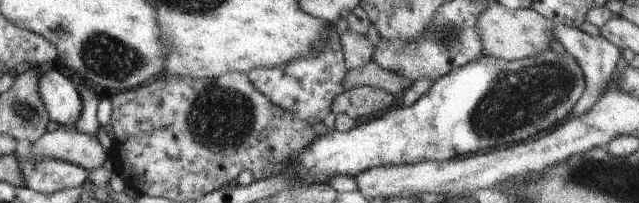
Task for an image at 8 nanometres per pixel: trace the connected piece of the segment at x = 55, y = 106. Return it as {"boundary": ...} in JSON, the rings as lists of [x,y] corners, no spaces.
{"boundary":[[[55,64],[45,67],[37,89],[50,119],[60,127],[72,128],[81,115],[82,99],[64,70]]]}

